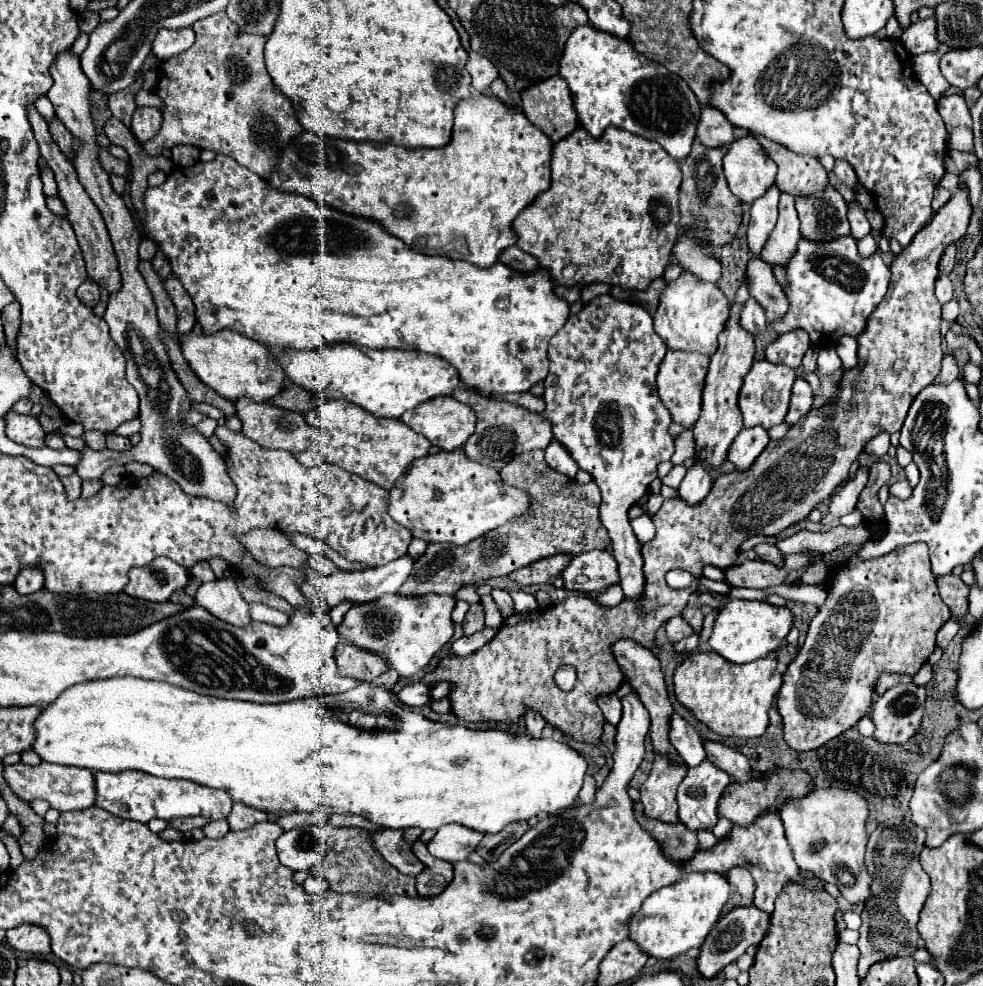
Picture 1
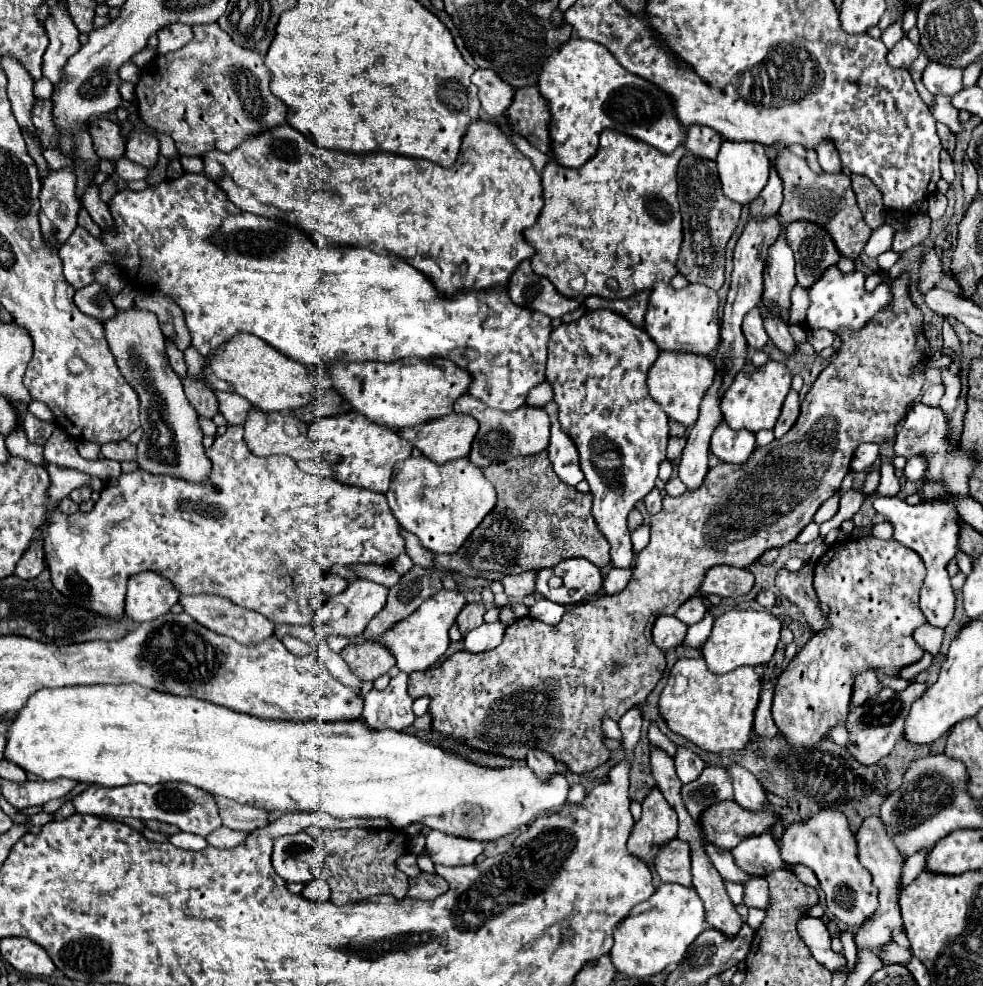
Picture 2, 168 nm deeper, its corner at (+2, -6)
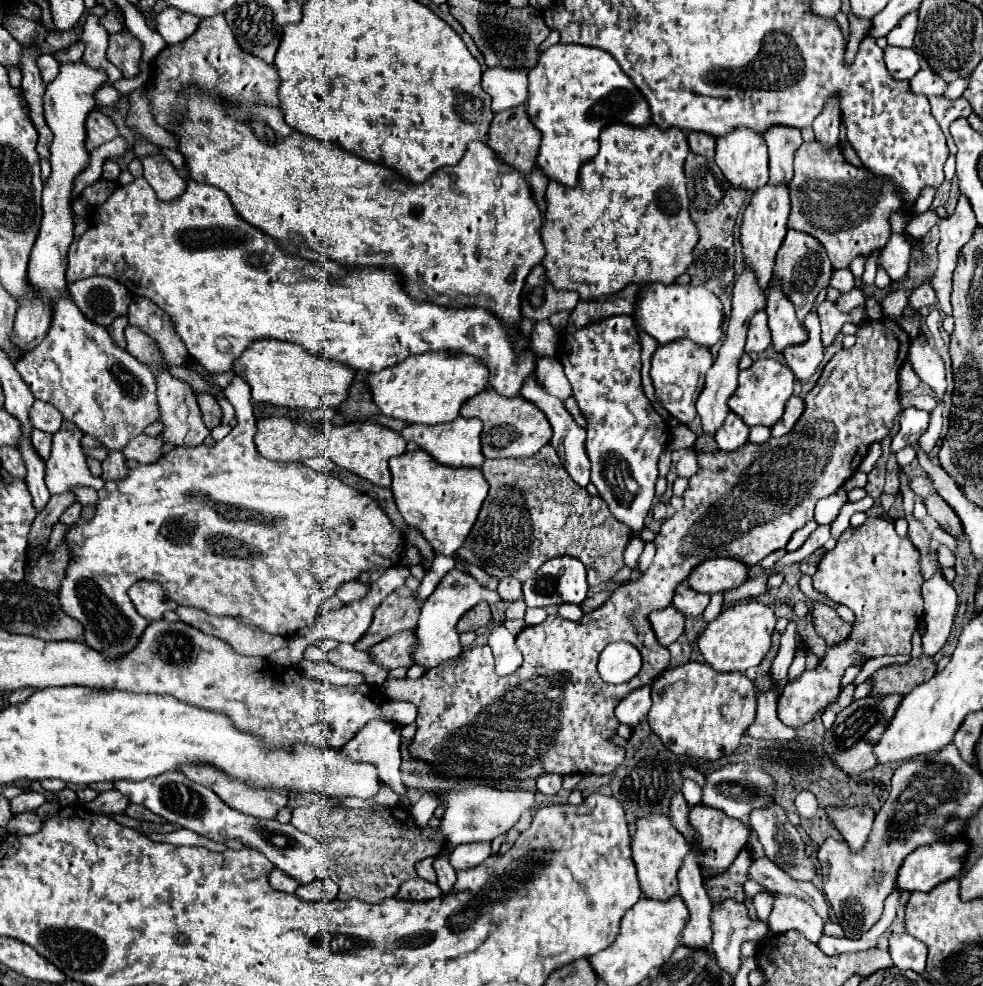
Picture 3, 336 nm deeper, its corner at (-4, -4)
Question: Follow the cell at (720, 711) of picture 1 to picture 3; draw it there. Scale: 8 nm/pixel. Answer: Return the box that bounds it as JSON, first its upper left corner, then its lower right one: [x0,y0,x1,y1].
[648,661,756,761]

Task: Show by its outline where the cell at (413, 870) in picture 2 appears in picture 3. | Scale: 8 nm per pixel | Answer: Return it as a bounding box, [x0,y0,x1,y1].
[416,857,436,883]

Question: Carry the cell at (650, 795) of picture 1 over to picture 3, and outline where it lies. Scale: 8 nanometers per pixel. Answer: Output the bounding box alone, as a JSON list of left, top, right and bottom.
[632,815,690,899]

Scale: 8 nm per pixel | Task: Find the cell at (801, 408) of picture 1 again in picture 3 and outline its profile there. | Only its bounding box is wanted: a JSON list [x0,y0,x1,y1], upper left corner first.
[772,395,804,437]

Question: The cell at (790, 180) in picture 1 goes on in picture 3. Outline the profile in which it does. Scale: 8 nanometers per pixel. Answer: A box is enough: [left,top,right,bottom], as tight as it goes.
[788,143,902,269]

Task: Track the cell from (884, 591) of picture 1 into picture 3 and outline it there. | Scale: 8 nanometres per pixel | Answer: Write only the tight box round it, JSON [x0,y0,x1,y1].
[778,517,924,727]

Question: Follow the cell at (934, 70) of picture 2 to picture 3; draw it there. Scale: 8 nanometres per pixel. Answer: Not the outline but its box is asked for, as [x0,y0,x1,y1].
[910,69,948,95]

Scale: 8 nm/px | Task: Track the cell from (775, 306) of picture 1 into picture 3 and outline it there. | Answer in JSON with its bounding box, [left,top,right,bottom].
[782,307,824,381]

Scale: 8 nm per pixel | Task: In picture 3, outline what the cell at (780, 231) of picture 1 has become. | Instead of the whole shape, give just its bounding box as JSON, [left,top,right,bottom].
[766,281,808,353]

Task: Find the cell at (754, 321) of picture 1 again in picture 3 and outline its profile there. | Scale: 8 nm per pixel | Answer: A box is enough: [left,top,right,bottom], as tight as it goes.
[746,311,772,353]

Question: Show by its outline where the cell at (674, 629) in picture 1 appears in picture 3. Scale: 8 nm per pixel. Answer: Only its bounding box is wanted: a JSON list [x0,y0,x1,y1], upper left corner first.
[648,607,686,647]

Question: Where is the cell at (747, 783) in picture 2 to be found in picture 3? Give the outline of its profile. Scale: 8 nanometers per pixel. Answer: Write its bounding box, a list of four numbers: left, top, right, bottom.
[750,803,814,881]

